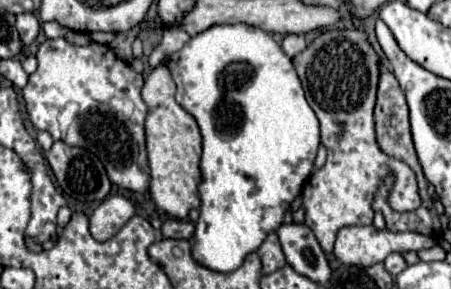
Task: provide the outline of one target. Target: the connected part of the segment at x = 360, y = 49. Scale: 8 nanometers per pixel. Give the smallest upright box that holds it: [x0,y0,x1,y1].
[292,30,420,254]

